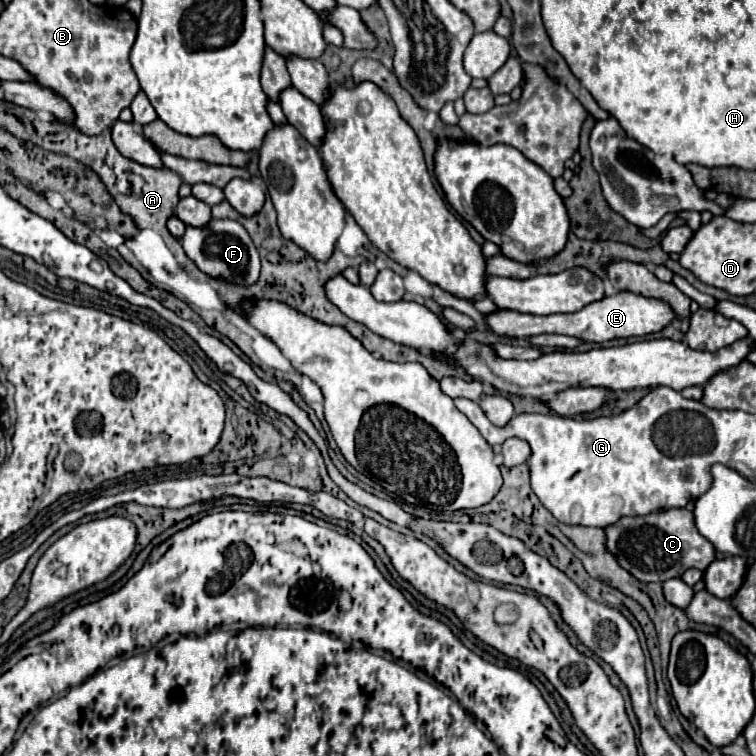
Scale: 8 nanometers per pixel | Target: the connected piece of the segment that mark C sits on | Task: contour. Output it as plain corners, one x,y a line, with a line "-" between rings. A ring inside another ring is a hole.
666,509
644,517
626,517
616,525
606,527
606,535
608,551
614,553
618,563
640,581
668,581
680,577
690,567
706,571
716,557
714,545
698,533
694,513
688,509

